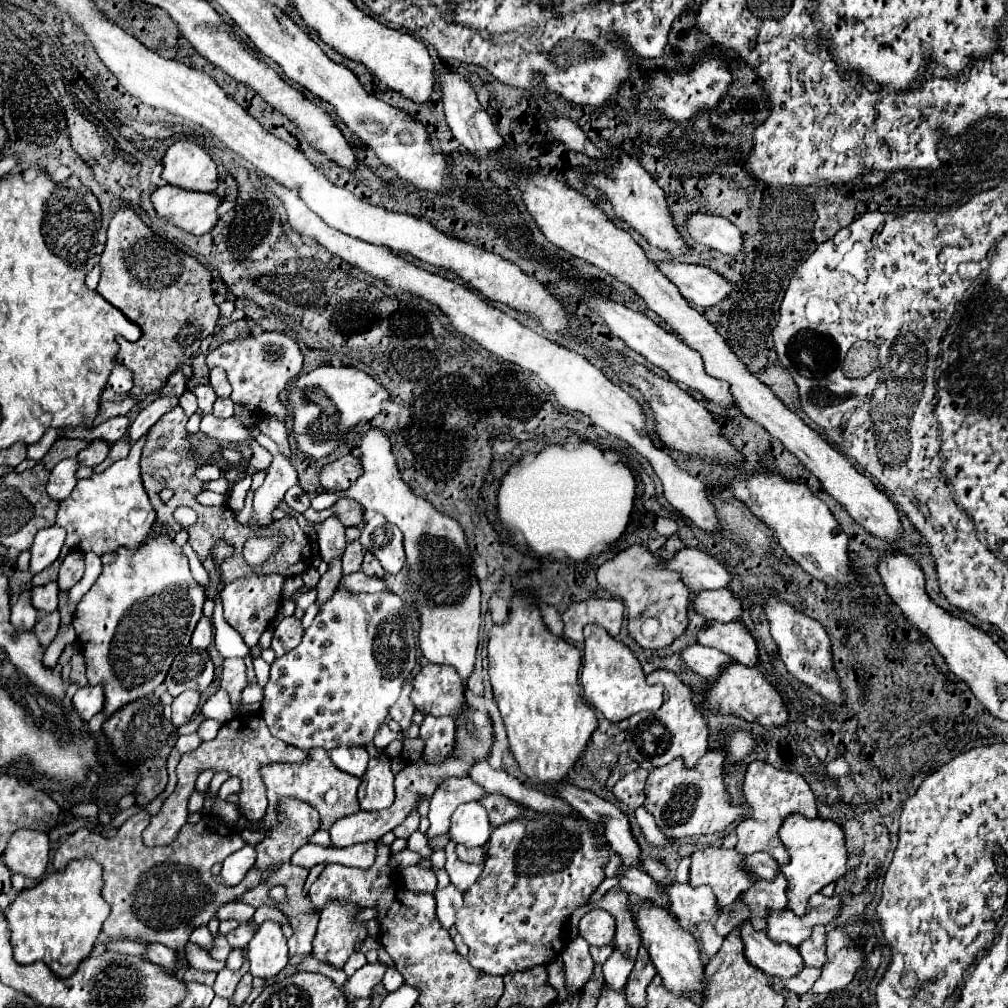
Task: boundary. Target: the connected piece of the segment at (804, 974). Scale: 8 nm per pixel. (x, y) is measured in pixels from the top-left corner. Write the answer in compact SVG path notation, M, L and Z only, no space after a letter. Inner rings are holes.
M805 967L797 973L797 977L791 977L791 979L777 979L777 977L771 977L771 983L773 985L779 985L783 989L789 989L789 991L795 991L795 993L807 993L811 987L813 987L813 981L817 979L817 969L815 967Z

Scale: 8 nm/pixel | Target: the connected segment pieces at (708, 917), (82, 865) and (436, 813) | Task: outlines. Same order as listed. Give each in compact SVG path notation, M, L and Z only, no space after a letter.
M671 883L667 895L673 915L693 925L699 925L703 921L715 921L723 913L723 909L717 907L715 893L707 885L691 887L687 883Z
M79 859L79 861L71 861L67 865L67 869L63 873L55 871L51 875L47 875L45 879L41 879L35 887L31 889L23 889L17 899L11 903L9 911L5 913L9 927L11 927L11 945L13 945L13 953L15 959L19 963L35 963L35 961L43 961L59 979L67 979L71 977L79 963L89 957L103 921L109 917L109 905L103 901L101 893L101 865L87 859Z
M451 777L445 779L437 785L435 793L431 795L431 807L429 807L429 829L427 829L427 839L435 839L439 835L445 835L449 829L449 817L453 815L453 809L457 809L457 805L467 803L467 801L475 801L479 797L483 797L485 791L473 783L469 777Z

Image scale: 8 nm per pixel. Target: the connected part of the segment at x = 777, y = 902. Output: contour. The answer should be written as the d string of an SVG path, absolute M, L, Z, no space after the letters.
M777 871L775 879L757 879L751 889L747 889L739 901L745 903L751 911L751 925L753 929L765 929L765 913L771 909L785 909L787 897L785 897L787 881Z

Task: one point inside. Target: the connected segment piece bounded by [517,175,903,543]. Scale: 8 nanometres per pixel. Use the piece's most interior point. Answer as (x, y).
(568, 219)

